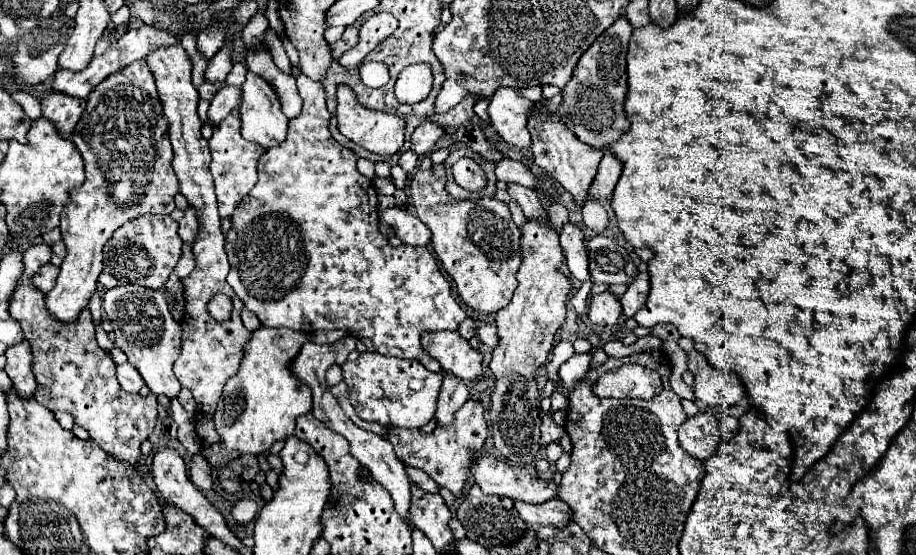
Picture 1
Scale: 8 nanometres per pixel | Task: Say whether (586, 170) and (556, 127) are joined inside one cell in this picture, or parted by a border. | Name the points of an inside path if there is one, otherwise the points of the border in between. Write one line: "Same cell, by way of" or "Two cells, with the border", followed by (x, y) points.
Same cell, by way of (575, 154)

